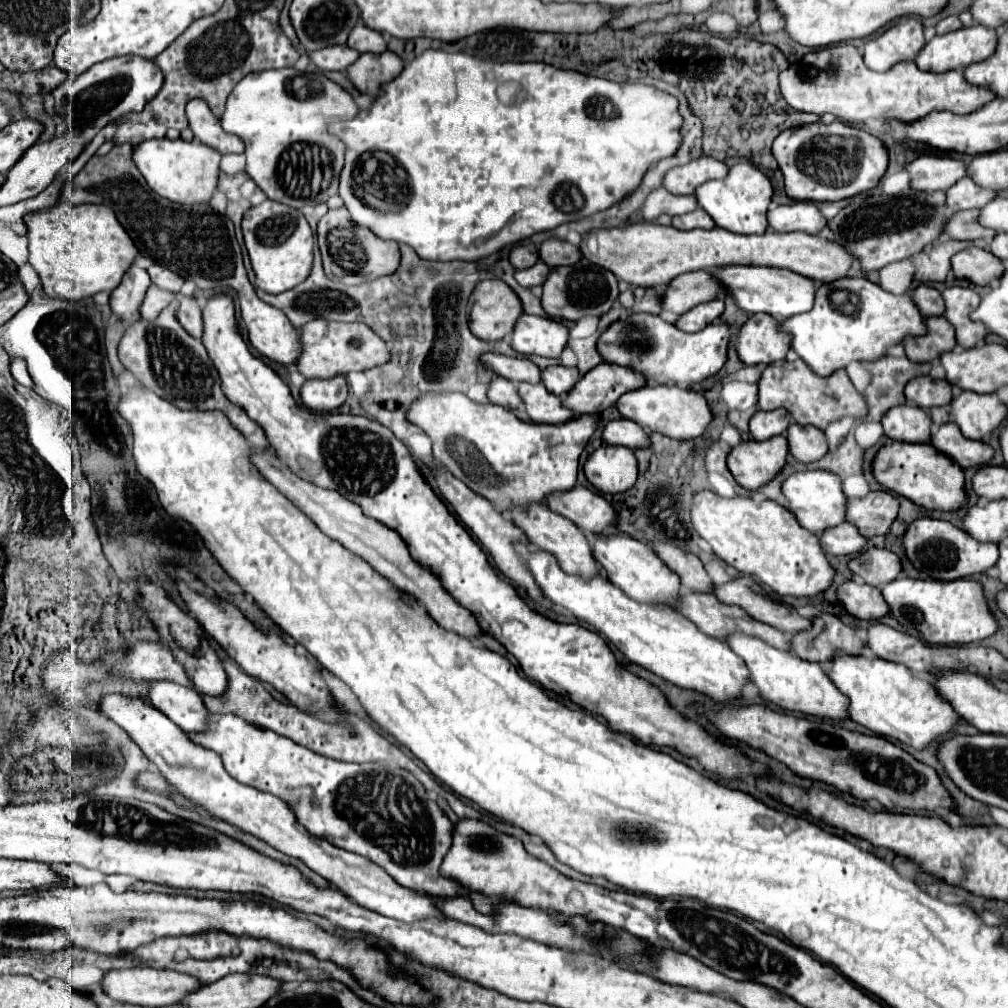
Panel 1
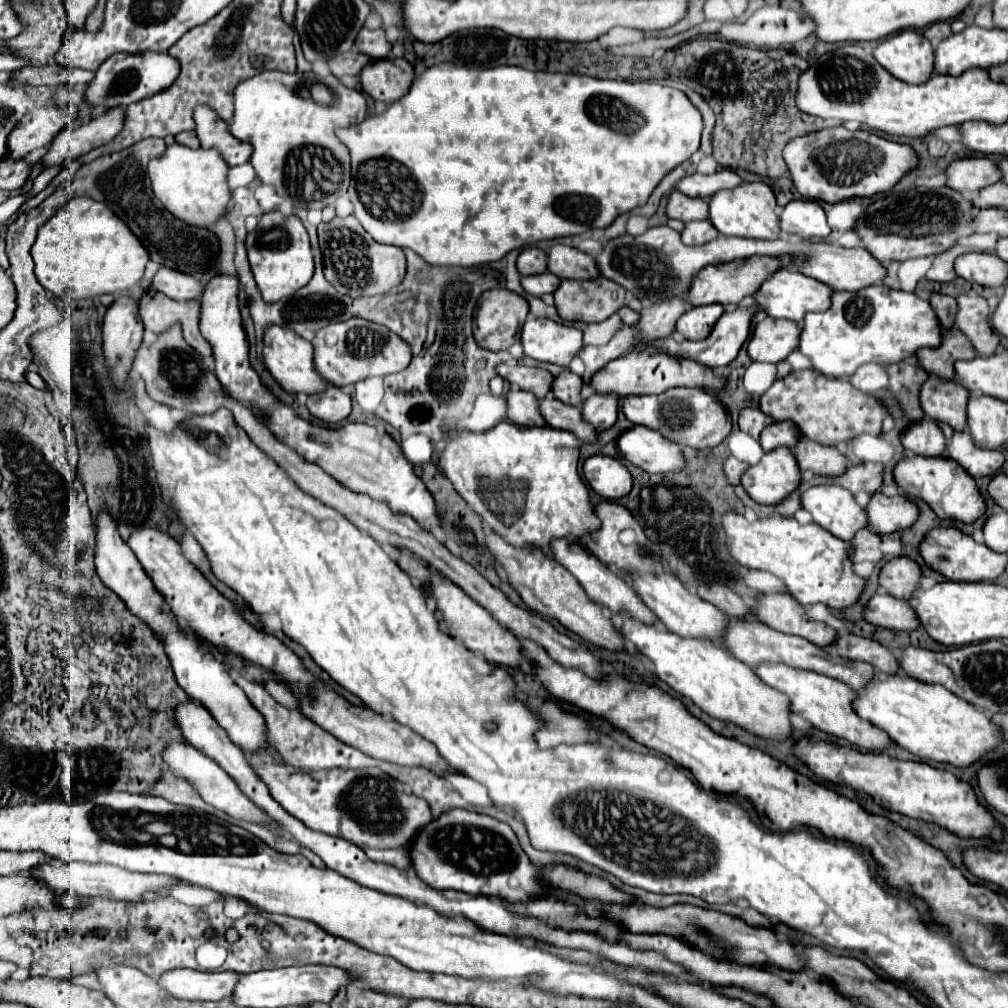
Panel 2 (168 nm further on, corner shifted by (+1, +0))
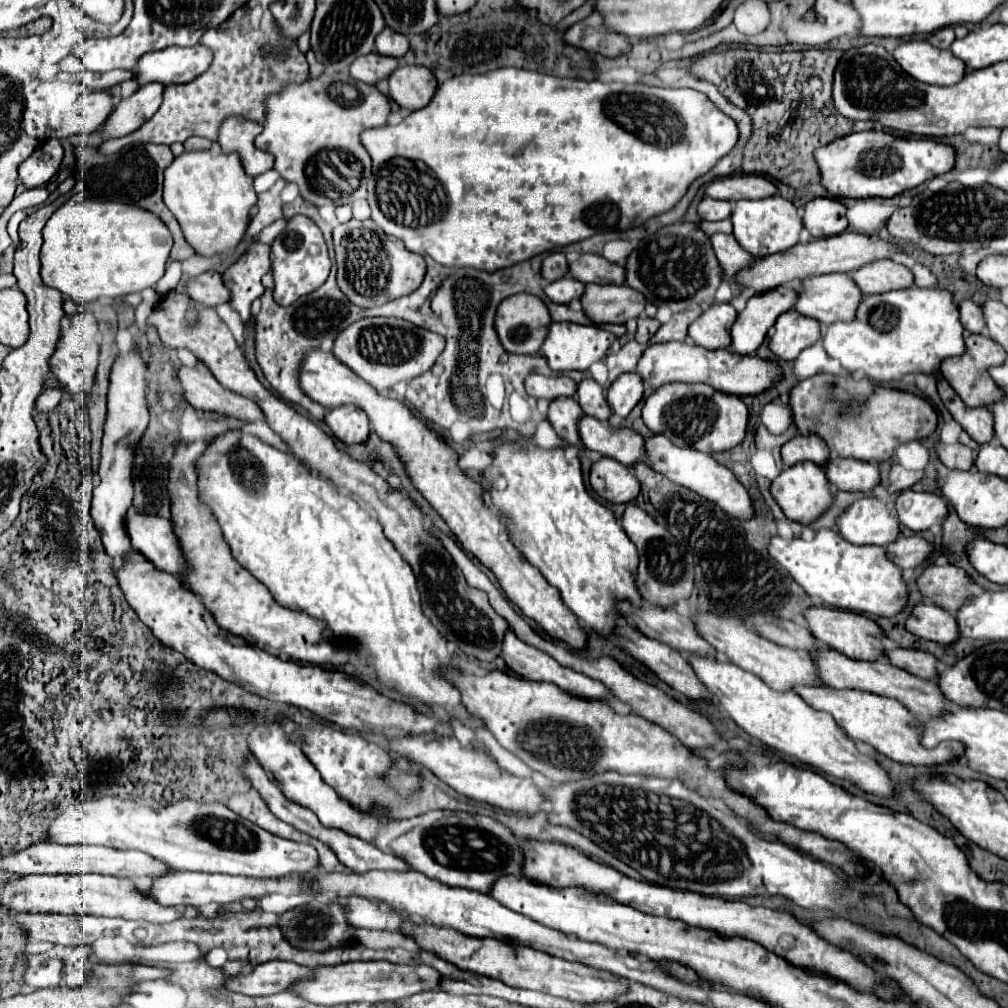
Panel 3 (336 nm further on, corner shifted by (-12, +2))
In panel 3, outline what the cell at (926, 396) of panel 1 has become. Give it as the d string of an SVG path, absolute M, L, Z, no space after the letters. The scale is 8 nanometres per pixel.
M940 378L938 380L938 392L954 420L970 434L970 438L978 444L984 444L986 440L994 438L994 416L986 408L968 408L960 396L954 392L954 388Z

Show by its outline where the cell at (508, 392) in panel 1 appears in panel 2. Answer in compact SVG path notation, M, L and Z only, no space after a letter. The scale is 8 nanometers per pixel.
M511 388L507 392L507 418L521 426L545 426L545 420L539 414L537 398L519 388Z

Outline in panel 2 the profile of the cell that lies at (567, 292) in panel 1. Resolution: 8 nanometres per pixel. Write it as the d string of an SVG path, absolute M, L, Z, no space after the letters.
M597 276L593 280L561 280L553 296L559 316L567 322L603 322L625 304L625 290L605 276Z

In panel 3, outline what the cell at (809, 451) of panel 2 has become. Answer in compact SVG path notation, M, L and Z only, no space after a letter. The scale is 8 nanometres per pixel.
M832 458L826 466L826 478L844 492L870 492L880 484L880 470L876 462Z

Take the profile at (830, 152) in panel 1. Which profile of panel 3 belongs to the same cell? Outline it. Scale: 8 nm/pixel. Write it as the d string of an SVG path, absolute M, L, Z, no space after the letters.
M884 130L856 132L816 150L822 184L836 196L846 198L892 198L938 174L950 172L956 150L928 138L898 138Z

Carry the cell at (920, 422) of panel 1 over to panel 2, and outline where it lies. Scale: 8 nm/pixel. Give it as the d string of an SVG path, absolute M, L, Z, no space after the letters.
M923 418L921 422L911 424L901 434L901 444L905 450L921 456L941 456L945 450L945 438L937 422Z

